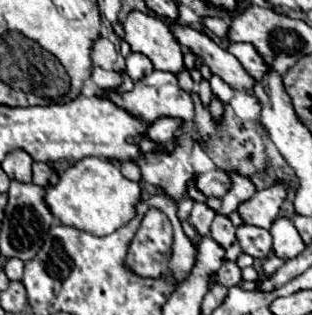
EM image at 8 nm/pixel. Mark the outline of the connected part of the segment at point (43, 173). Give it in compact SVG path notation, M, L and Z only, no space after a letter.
M33 161L33 183L41 185L41 187L47 187L49 175L51 175L51 167L47 163Z

